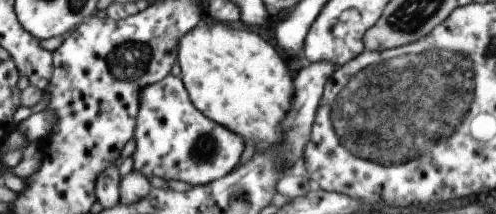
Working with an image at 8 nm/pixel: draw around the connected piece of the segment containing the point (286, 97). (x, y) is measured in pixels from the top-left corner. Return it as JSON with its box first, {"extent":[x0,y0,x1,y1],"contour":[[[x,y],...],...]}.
{"extent":[176,18,293,153],"contour":[[[205,18],[180,38],[177,45],[176,68],[178,78],[183,83],[192,105],[205,118],[240,135],[245,143],[252,140],[255,152],[260,153],[279,143],[280,120],[291,106],[293,74],[288,74],[286,64],[282,60],[284,58],[274,44],[260,38],[258,34],[242,28],[228,28],[226,23],[210,22]]]}

